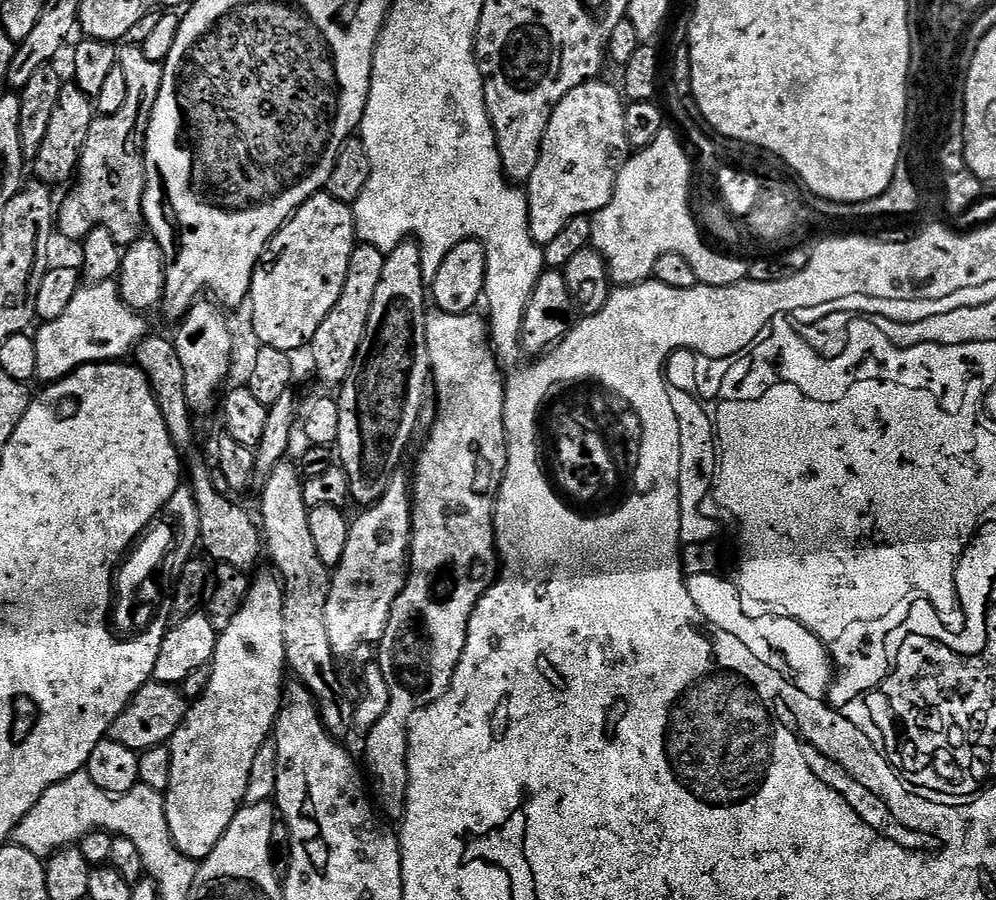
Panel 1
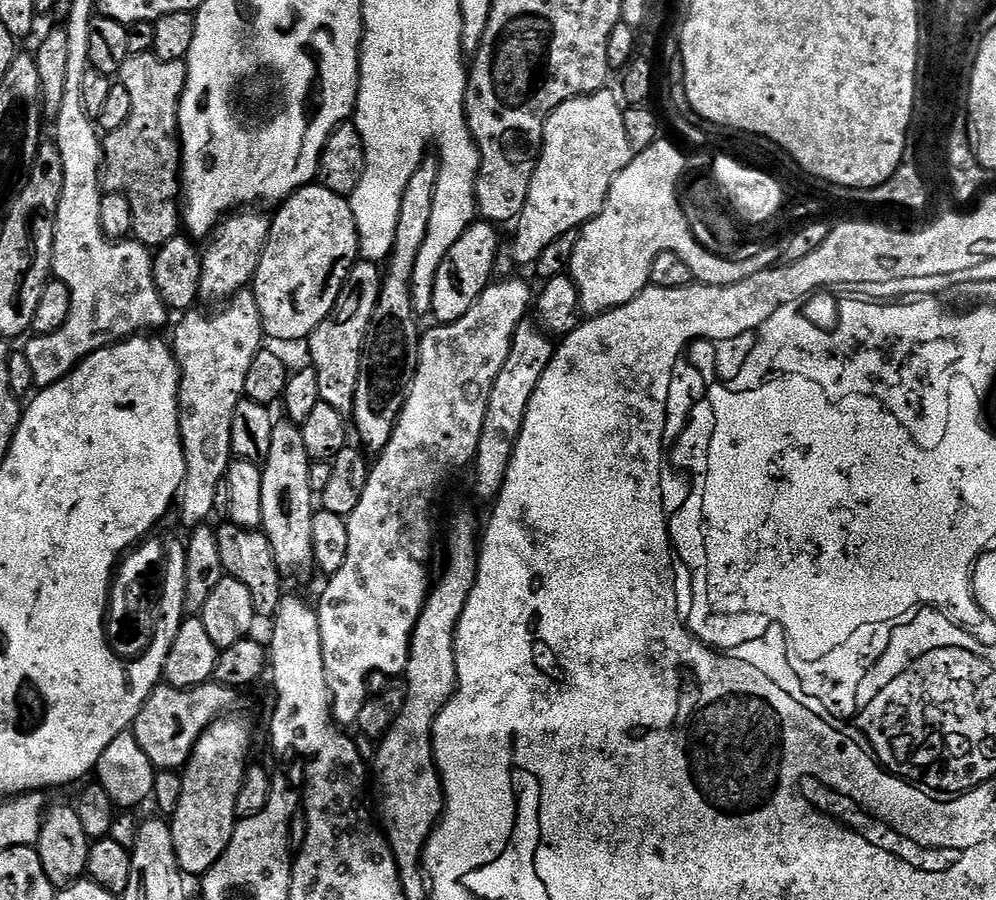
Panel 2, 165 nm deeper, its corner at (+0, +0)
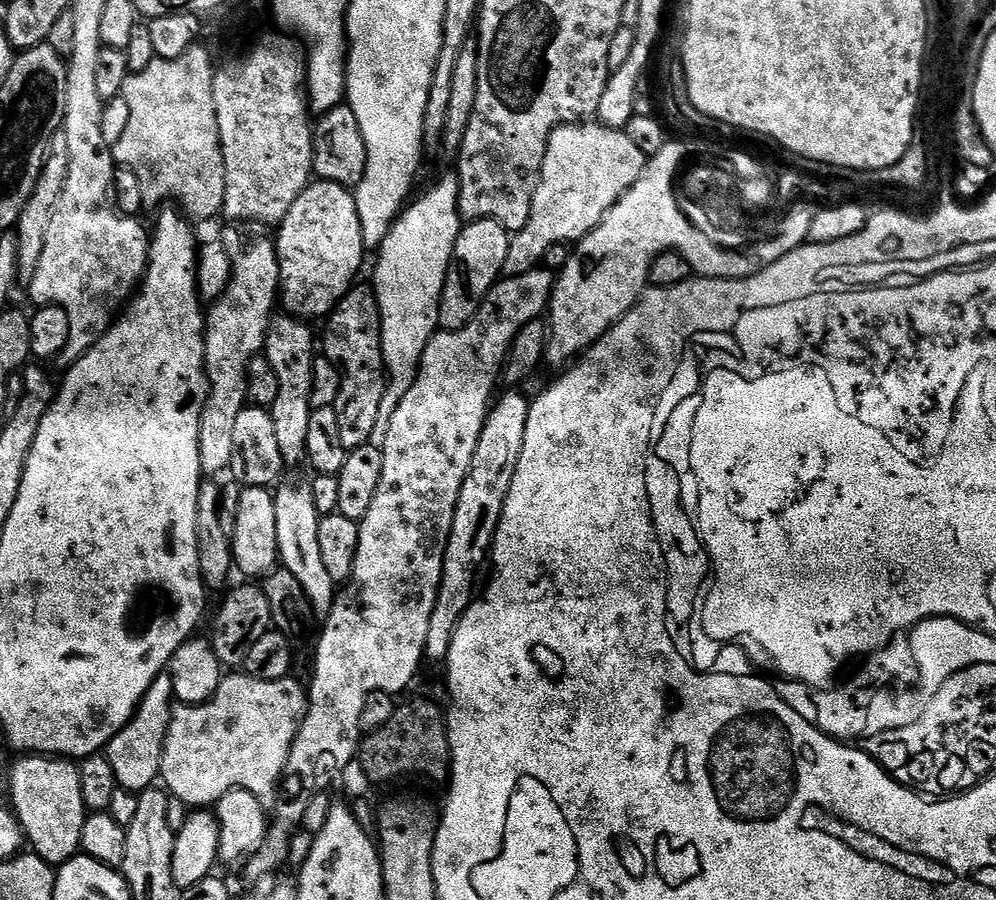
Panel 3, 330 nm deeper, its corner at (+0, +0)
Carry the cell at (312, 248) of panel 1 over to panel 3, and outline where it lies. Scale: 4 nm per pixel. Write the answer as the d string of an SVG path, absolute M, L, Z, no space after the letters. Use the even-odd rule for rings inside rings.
M316 180L297 196L290 214L278 226L280 237L275 237L276 257L280 263L279 291L282 293L282 304L287 311L297 318L308 316L327 317L344 293L353 287L356 271L364 264L364 235L358 218L358 206L355 195L341 184Z

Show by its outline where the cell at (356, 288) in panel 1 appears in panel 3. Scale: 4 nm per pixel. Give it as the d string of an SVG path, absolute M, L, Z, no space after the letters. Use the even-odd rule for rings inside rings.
M371 287L349 288L332 309L326 323L322 356L340 372L340 389L334 407L338 414L338 435L342 437L342 446L351 450L369 443L375 432L377 435L381 423L386 369L384 351L380 349L380 307L376 304L375 291Z

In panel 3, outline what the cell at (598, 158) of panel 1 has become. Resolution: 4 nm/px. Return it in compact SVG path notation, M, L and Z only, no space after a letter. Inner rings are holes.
M599 122L566 124L563 128L555 128L548 139L548 149L540 167L540 183L532 195L530 218L524 229L511 237L512 245L506 254L503 275L520 276L531 272L543 261L544 251L550 246L579 242L589 236L600 225L600 219L632 189L634 182L638 182L648 161L649 157L644 156L621 129L608 128Z

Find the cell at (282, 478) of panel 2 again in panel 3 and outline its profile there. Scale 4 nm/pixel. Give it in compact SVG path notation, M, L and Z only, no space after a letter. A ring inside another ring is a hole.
M291 314L273 315L264 339L262 355L274 366L278 374L278 398L271 406L274 434L278 437L278 450L282 450L285 465L292 466L305 459L306 426L310 426L312 413L312 332L303 319Z

